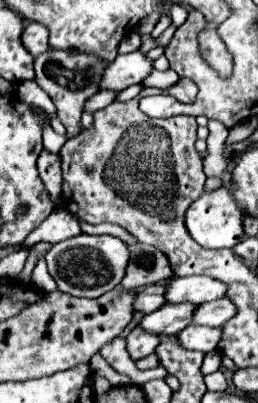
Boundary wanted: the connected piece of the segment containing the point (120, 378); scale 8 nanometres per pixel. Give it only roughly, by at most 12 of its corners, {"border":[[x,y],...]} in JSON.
{"border":[[100,353],[92,357],[94,376],[108,379],[112,386],[133,385],[116,372]]}

